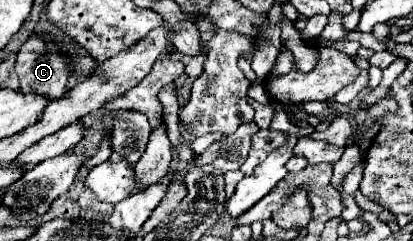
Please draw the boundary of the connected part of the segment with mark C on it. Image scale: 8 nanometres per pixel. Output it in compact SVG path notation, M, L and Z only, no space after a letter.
M32 35L18 51L16 73L24 95L42 95L50 101L66 93L68 63L56 51L56 43L46 35Z

